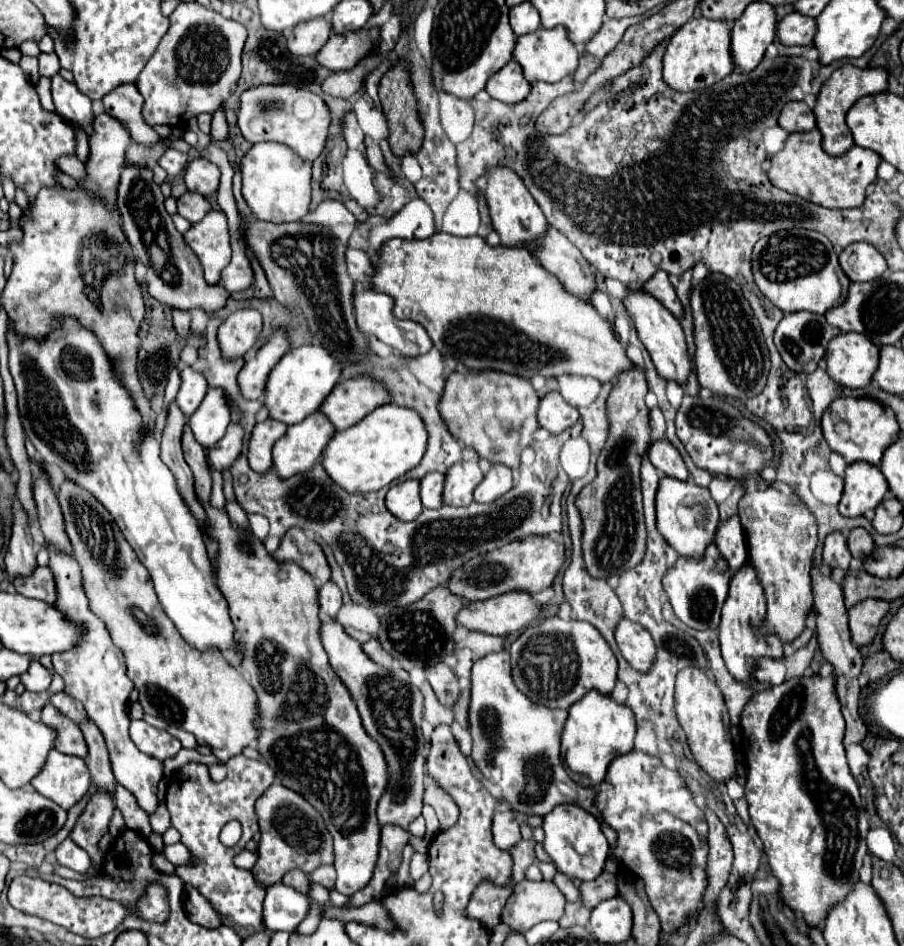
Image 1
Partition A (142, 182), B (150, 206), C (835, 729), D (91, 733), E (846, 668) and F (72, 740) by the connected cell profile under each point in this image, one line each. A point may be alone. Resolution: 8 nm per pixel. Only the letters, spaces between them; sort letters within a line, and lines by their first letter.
A B
C
D
E
F

